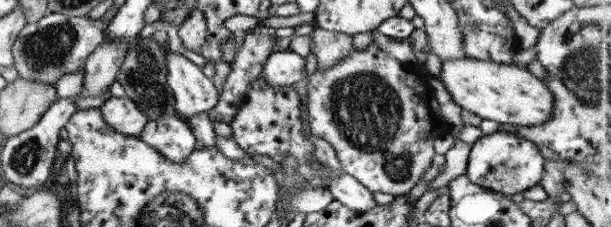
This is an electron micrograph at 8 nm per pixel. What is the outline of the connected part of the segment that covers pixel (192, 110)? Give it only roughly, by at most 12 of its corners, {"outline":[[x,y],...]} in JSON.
{"outline":[[166,48],[167,83],[185,121],[219,92],[202,68]]}

